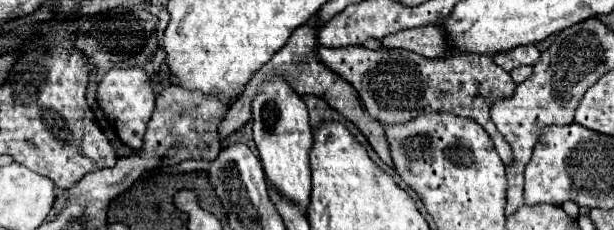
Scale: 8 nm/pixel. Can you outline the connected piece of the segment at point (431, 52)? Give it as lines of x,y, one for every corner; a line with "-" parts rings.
435,25
405,29
379,39
379,43
383,49
407,49
429,59
445,57
445,51
449,51
441,27

